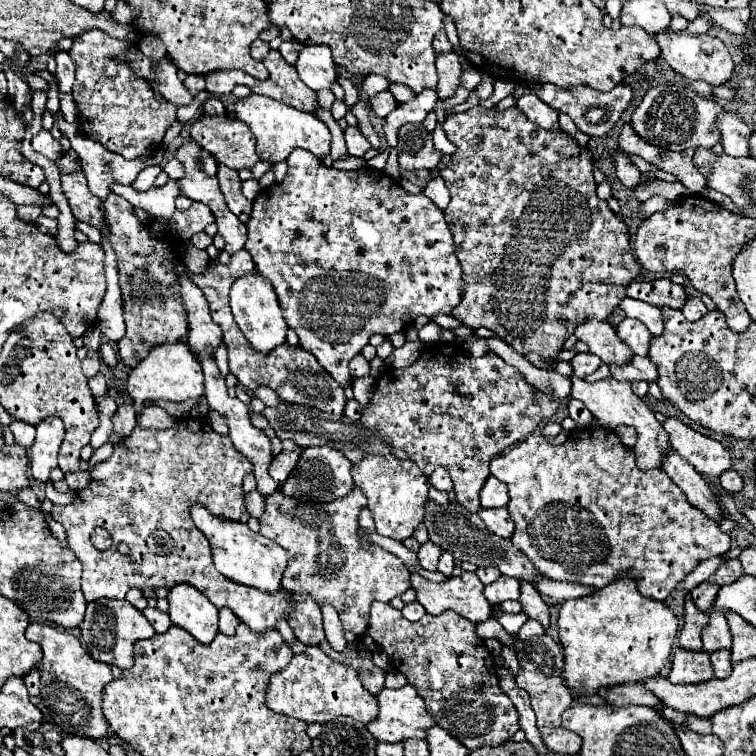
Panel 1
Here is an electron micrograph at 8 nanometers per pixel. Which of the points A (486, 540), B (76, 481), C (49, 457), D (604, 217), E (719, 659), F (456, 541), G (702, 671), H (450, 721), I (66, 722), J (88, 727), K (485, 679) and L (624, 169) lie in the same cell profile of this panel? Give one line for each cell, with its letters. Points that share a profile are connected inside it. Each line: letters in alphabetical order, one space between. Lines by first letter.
A F
B
C
D
E
G
H K
I J
L

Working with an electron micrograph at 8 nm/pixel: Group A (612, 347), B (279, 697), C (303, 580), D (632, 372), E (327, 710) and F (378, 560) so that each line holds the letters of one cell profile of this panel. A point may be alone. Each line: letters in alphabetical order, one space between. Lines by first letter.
A
B E
C F
D

